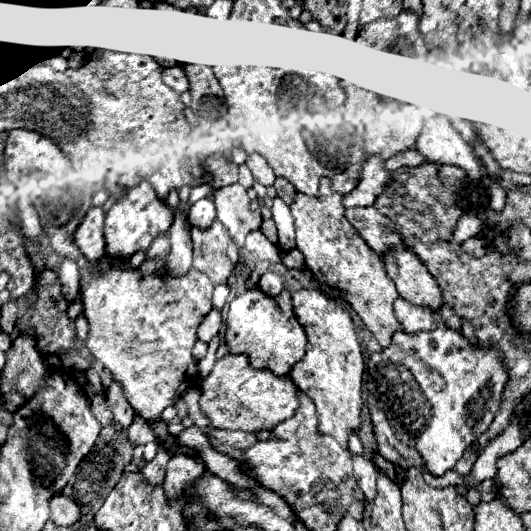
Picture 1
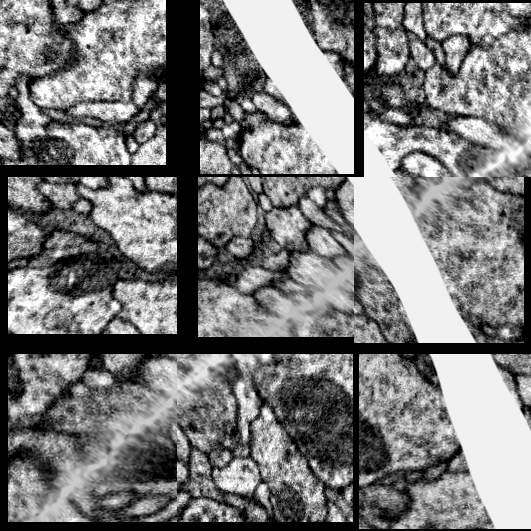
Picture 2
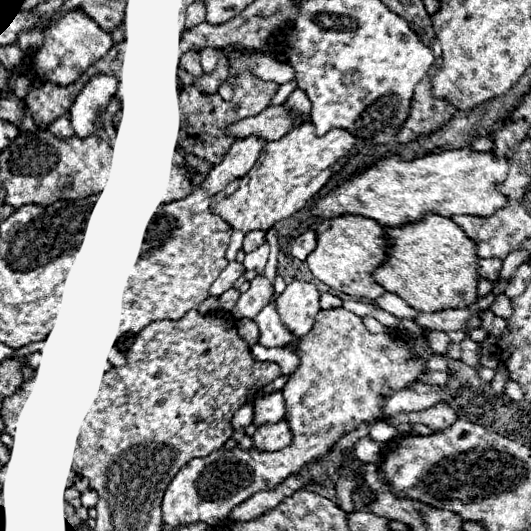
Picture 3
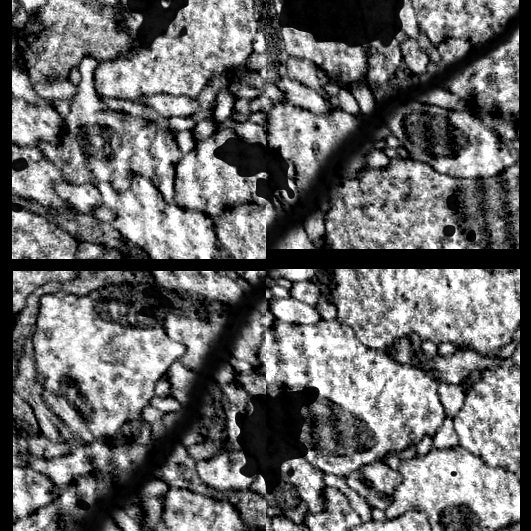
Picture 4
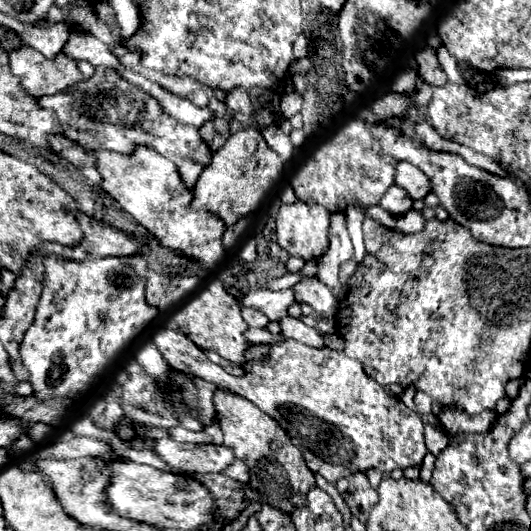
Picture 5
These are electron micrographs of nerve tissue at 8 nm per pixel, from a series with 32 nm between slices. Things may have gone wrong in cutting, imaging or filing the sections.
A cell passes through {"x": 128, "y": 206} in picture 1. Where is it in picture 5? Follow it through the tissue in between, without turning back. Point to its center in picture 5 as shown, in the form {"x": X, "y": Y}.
{"x": 396, "y": 201}

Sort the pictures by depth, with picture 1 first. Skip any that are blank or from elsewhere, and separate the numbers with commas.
1, 2, 4, 3, 5

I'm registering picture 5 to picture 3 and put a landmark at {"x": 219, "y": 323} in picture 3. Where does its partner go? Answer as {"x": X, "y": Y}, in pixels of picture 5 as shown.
{"x": 349, "y": 323}

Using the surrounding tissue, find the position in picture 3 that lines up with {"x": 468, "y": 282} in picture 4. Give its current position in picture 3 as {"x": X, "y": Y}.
{"x": 121, "y": 432}

